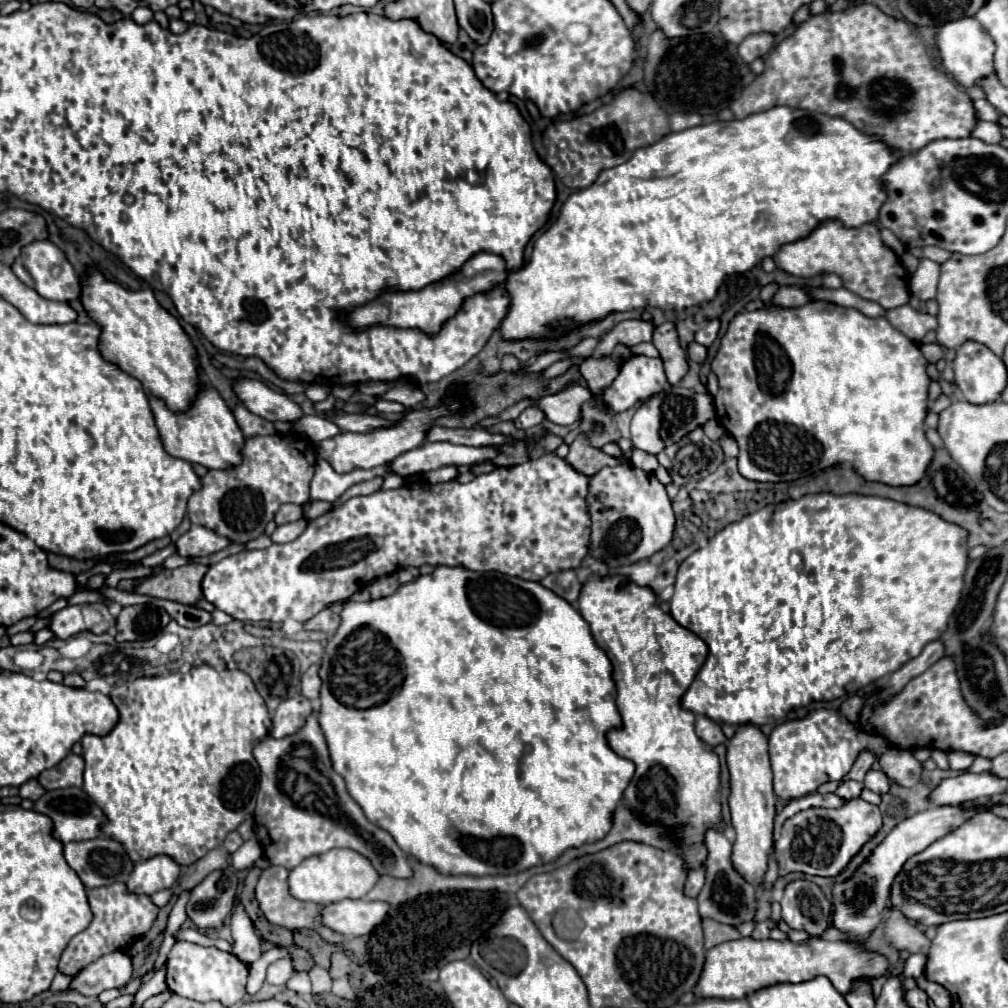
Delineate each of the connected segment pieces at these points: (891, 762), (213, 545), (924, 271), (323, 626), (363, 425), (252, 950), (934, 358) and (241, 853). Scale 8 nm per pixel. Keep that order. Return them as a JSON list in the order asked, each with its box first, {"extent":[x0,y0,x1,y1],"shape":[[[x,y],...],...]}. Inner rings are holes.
[{"extent":[879,747,923,787],"shape":[[[889,747],[885,753],[879,755],[879,765],[891,781],[895,781],[903,787],[913,787],[921,779],[921,769],[923,767],[913,757],[911,751]]]},{"extent":[175,525,229,557],"shape":[[[195,525],[175,543],[177,543],[177,553],[181,557],[207,557],[211,553],[225,549],[229,545],[229,539],[217,535],[211,529]]]},{"extent":[911,259,939,301],"shape":[[[921,259],[917,271],[911,277],[911,291],[915,297],[923,301],[935,299],[937,281],[939,281],[939,263],[931,259]]]},{"extent":[303,609,339,633],"shape":[[[323,609],[323,611],[319,611],[317,615],[313,615],[311,619],[307,619],[307,621],[303,623],[303,627],[305,627],[305,629],[325,631],[325,633],[335,631],[335,629],[339,627],[339,615],[333,613],[331,609]]]},{"extent":[331,413,393,433],"shape":[[[343,413],[337,417],[331,417],[331,421],[337,423],[343,431],[353,431],[353,433],[369,433],[373,429],[393,425],[393,421],[387,421],[379,415],[371,417],[371,415],[357,415],[357,413]]]},{"extent":[231,903,261,963],"shape":[[[237,903],[231,913],[231,935],[233,935],[233,955],[243,963],[251,963],[255,955],[261,955],[261,939],[255,933],[255,925],[249,919],[243,903]]]},{"extent":[921,343,943,363],"shape":[[[935,343],[923,345],[921,351],[923,351],[923,355],[925,355],[925,359],[927,359],[929,363],[937,363],[937,361],[943,357],[943,349],[941,349],[939,345],[935,345]]]},{"extent":[233,837,263,871],"shape":[[[257,837],[245,841],[235,853],[233,853],[233,867],[237,871],[247,871],[257,859],[263,857],[263,847]]]}]

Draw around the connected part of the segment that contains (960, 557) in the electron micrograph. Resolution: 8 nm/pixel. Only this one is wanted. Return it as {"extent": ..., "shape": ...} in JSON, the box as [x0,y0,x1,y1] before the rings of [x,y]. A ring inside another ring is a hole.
{"extent":[669,493,969,727],"shape":[[[815,493],[801,499],[767,505],[755,513],[745,515],[743,519],[727,525],[715,537],[711,537],[703,549],[697,549],[693,555],[689,555],[677,573],[675,595],[671,597],[669,613],[679,625],[697,633],[709,645],[709,657],[691,687],[687,689],[683,697],[683,707],[693,713],[707,715],[717,723],[753,723],[761,727],[765,723],[783,721],[789,711],[805,707],[811,701],[831,701],[861,691],[869,683],[897,671],[903,663],[917,657],[929,641],[941,637],[943,629],[947,629],[951,613],[955,611],[955,605],[959,603],[959,593],[963,589],[963,573],[967,571],[969,563],[967,551],[967,531],[959,529],[959,525],[951,525],[949,521],[935,517],[935,513],[927,513],[927,509],[897,503],[885,497],[867,497],[857,493]]]}

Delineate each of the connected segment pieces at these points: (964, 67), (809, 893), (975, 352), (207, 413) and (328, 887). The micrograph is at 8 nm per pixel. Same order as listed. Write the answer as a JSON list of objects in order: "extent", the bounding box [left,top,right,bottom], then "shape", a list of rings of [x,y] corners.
[{"extent":[937,17,995,87],"shape":[[[963,17],[959,21],[949,21],[941,25],[937,33],[937,47],[943,59],[945,71],[951,73],[961,87],[973,87],[979,81],[983,81],[983,77],[989,77],[995,71],[993,67],[995,43],[991,41],[991,35],[979,25],[975,17]]]},{"extent":[781,879,831,935],"shape":[[[807,879],[787,883],[781,909],[783,921],[791,929],[803,929],[811,935],[821,935],[831,925],[831,903],[819,885]]]},{"extent":[953,341,1007,405],"shape":[[[965,341],[955,351],[953,371],[963,399],[975,405],[999,399],[1007,385],[1007,369],[1001,357],[995,357],[995,353],[977,341]]]},{"extent":[151,385,245,469],"shape":[[[203,385],[193,407],[185,413],[169,411],[165,403],[155,397],[151,397],[151,409],[155,415],[159,437],[163,441],[163,449],[171,457],[185,459],[189,463],[199,463],[207,469],[229,469],[243,461],[241,449],[245,435],[241,433],[231,409],[225,405],[221,395],[213,387]]]},{"extent":[289,849,379,905],"shape":[[[331,849],[323,855],[309,857],[289,873],[291,895],[301,901],[313,901],[321,905],[329,905],[343,899],[361,899],[371,891],[377,881],[379,873],[375,873],[371,861],[367,861],[367,857],[355,853],[353,849]]]}]

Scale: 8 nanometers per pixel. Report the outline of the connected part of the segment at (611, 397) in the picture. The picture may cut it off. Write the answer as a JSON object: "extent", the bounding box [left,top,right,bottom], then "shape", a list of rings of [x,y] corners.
{"extent":[603,355,667,411],"shape":[[[635,355],[623,361],[619,377],[603,393],[605,405],[613,411],[627,411],[639,401],[647,401],[651,395],[659,393],[667,383],[663,361],[645,355]]]}

